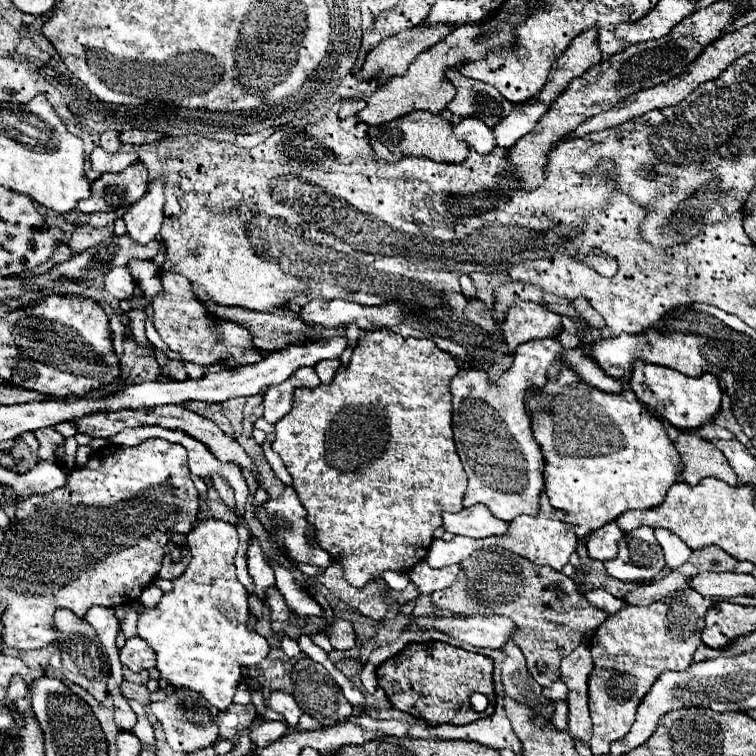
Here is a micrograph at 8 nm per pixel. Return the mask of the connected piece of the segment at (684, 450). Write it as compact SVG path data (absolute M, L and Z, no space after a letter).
M679 432L675 448L683 460L683 482L693 486L699 484L701 478L715 476L727 484L737 484L737 476L727 464L727 458L709 440L699 438L695 432Z

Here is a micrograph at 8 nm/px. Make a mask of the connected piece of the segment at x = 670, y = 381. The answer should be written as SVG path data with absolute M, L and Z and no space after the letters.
M635 360L635 368L631 372L631 388L635 396L653 410L657 418L663 418L677 426L679 430L695 430L703 422L711 420L721 408L721 386L715 374L703 372L701 376L685 376L677 370L663 368L659 364L643 364L643 360Z

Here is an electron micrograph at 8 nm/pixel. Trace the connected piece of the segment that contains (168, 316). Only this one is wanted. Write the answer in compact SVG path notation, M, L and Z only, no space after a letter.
M163 272L161 280L163 292L153 298L151 306L155 312L155 328L163 342L169 346L169 350L175 352L175 358L183 358L201 366L211 366L215 360L225 356L231 356L231 366L255 364L263 360L251 342L249 330L235 322L219 320L213 314L209 314L193 296L191 282L187 278L175 272Z

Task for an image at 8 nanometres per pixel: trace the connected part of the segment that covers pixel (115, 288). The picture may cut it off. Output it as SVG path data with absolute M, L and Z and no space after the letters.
M113 268L111 272L107 272L105 290L117 300L131 298L135 292L135 282L133 282L131 274L127 272L127 268Z

